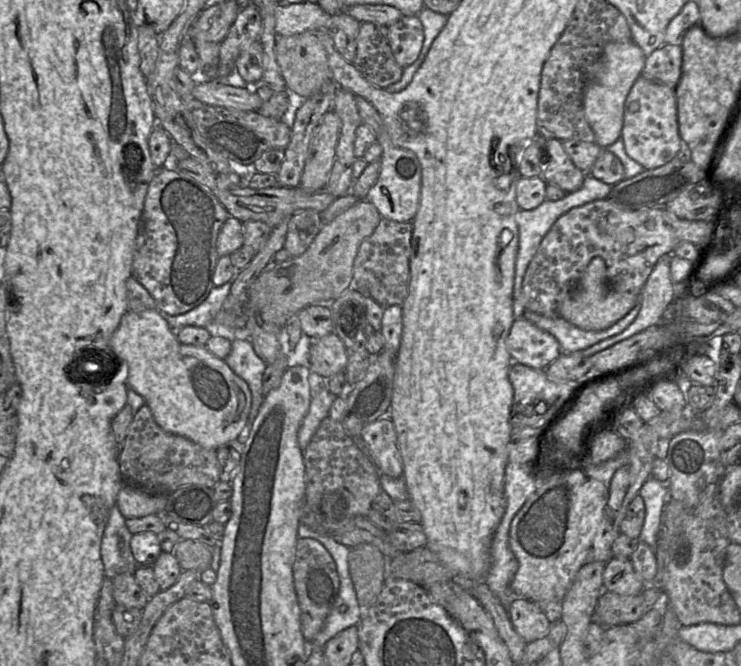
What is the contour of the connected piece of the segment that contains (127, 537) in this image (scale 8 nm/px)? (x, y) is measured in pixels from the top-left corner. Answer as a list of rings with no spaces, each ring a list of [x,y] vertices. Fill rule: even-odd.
[[[115,505],[110,511],[101,542],[101,559],[106,576],[113,579],[123,573],[134,573],[139,566],[130,548],[132,535],[125,517]]]

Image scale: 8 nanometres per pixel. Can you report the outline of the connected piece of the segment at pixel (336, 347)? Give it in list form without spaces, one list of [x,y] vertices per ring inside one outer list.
[[[334,332],[311,340],[308,346],[308,367],[322,380],[345,371],[347,353],[343,341]]]

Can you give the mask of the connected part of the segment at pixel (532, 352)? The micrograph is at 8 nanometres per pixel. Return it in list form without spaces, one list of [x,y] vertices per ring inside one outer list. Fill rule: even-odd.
[[[525,318],[515,319],[506,345],[514,363],[546,369],[561,354],[558,340]]]

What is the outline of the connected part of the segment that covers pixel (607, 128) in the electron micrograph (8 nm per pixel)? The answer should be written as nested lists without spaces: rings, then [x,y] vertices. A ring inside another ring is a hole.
[[[633,41],[610,42],[598,59],[586,68],[584,113],[594,132],[595,143],[601,148],[607,148],[621,137],[625,100],[631,87],[642,74],[647,57]]]

